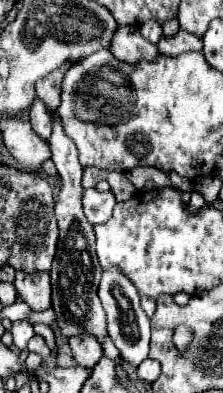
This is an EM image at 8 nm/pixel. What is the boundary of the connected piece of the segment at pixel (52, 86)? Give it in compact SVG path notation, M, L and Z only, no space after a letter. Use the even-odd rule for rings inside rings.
M66 62L62 68L50 72L46 78L36 82L36 98L40 98L48 112L56 112L58 110L58 102L60 102L60 86L62 86L62 78L66 74L66 70L70 68L72 62Z

